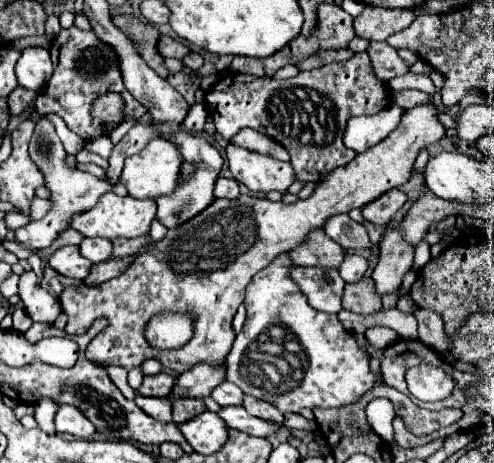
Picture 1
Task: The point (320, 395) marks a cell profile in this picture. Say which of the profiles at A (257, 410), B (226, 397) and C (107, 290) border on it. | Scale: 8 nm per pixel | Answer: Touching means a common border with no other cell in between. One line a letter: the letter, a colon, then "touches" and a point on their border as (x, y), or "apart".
A: touches (265, 401)
B: touches (236, 385)
C: touches (259, 271)

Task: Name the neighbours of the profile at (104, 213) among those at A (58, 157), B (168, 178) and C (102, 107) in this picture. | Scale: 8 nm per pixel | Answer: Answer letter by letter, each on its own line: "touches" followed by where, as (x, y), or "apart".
A: touches (89, 209)
B: touches (141, 198)
C: apart

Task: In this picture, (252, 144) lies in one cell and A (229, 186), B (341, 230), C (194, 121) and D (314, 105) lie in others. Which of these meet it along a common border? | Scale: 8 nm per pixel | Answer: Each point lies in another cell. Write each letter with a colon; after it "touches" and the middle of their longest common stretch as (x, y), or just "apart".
A: apart
B: apart
C: apart
D: touches (266, 135)

